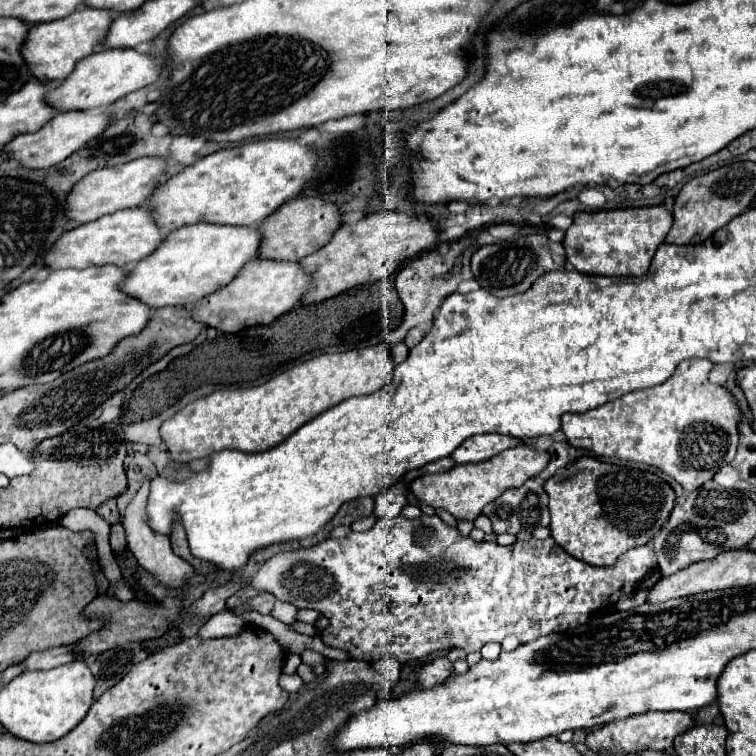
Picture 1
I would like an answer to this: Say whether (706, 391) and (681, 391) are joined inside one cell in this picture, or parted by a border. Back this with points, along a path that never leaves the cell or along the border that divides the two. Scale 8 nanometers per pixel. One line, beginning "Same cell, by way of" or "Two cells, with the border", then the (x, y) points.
Same cell, by way of (693, 400)

